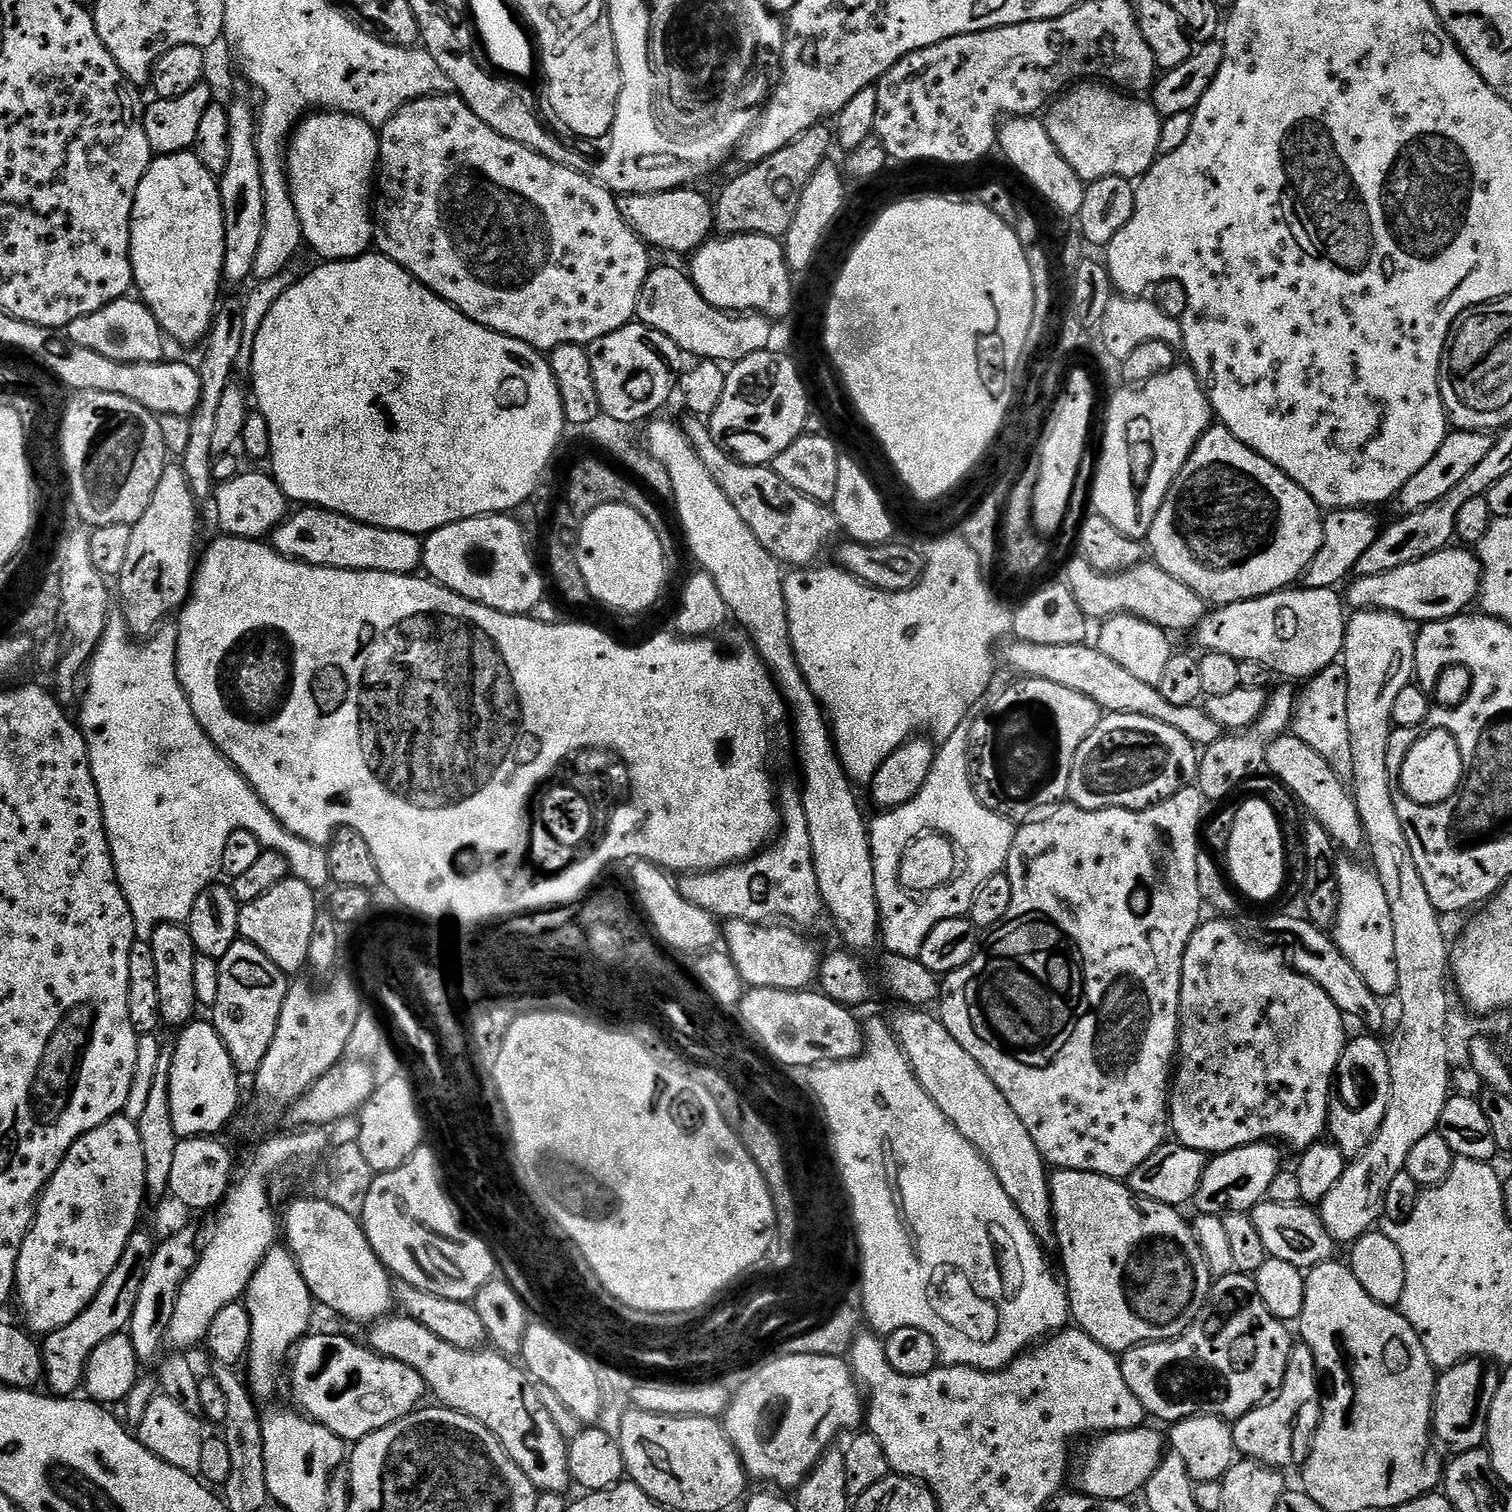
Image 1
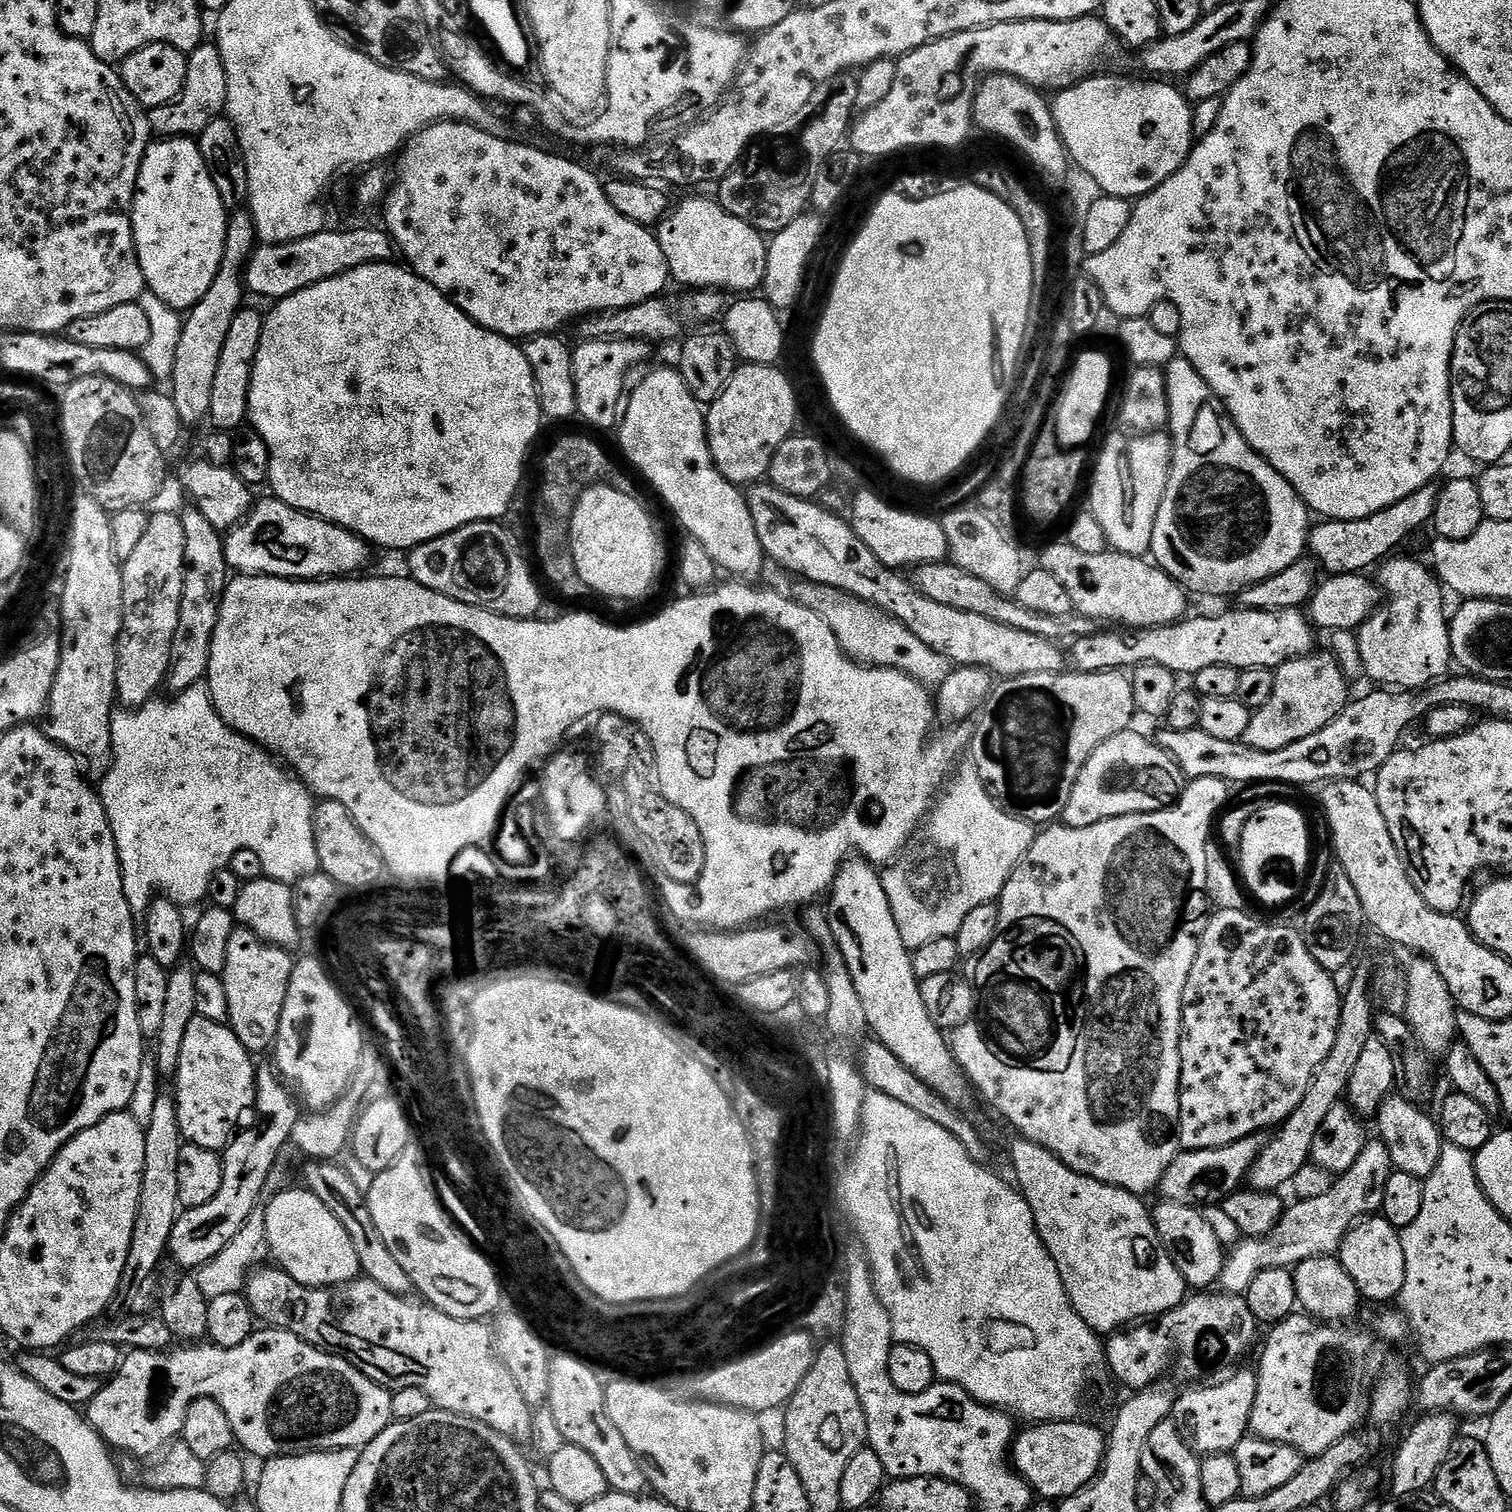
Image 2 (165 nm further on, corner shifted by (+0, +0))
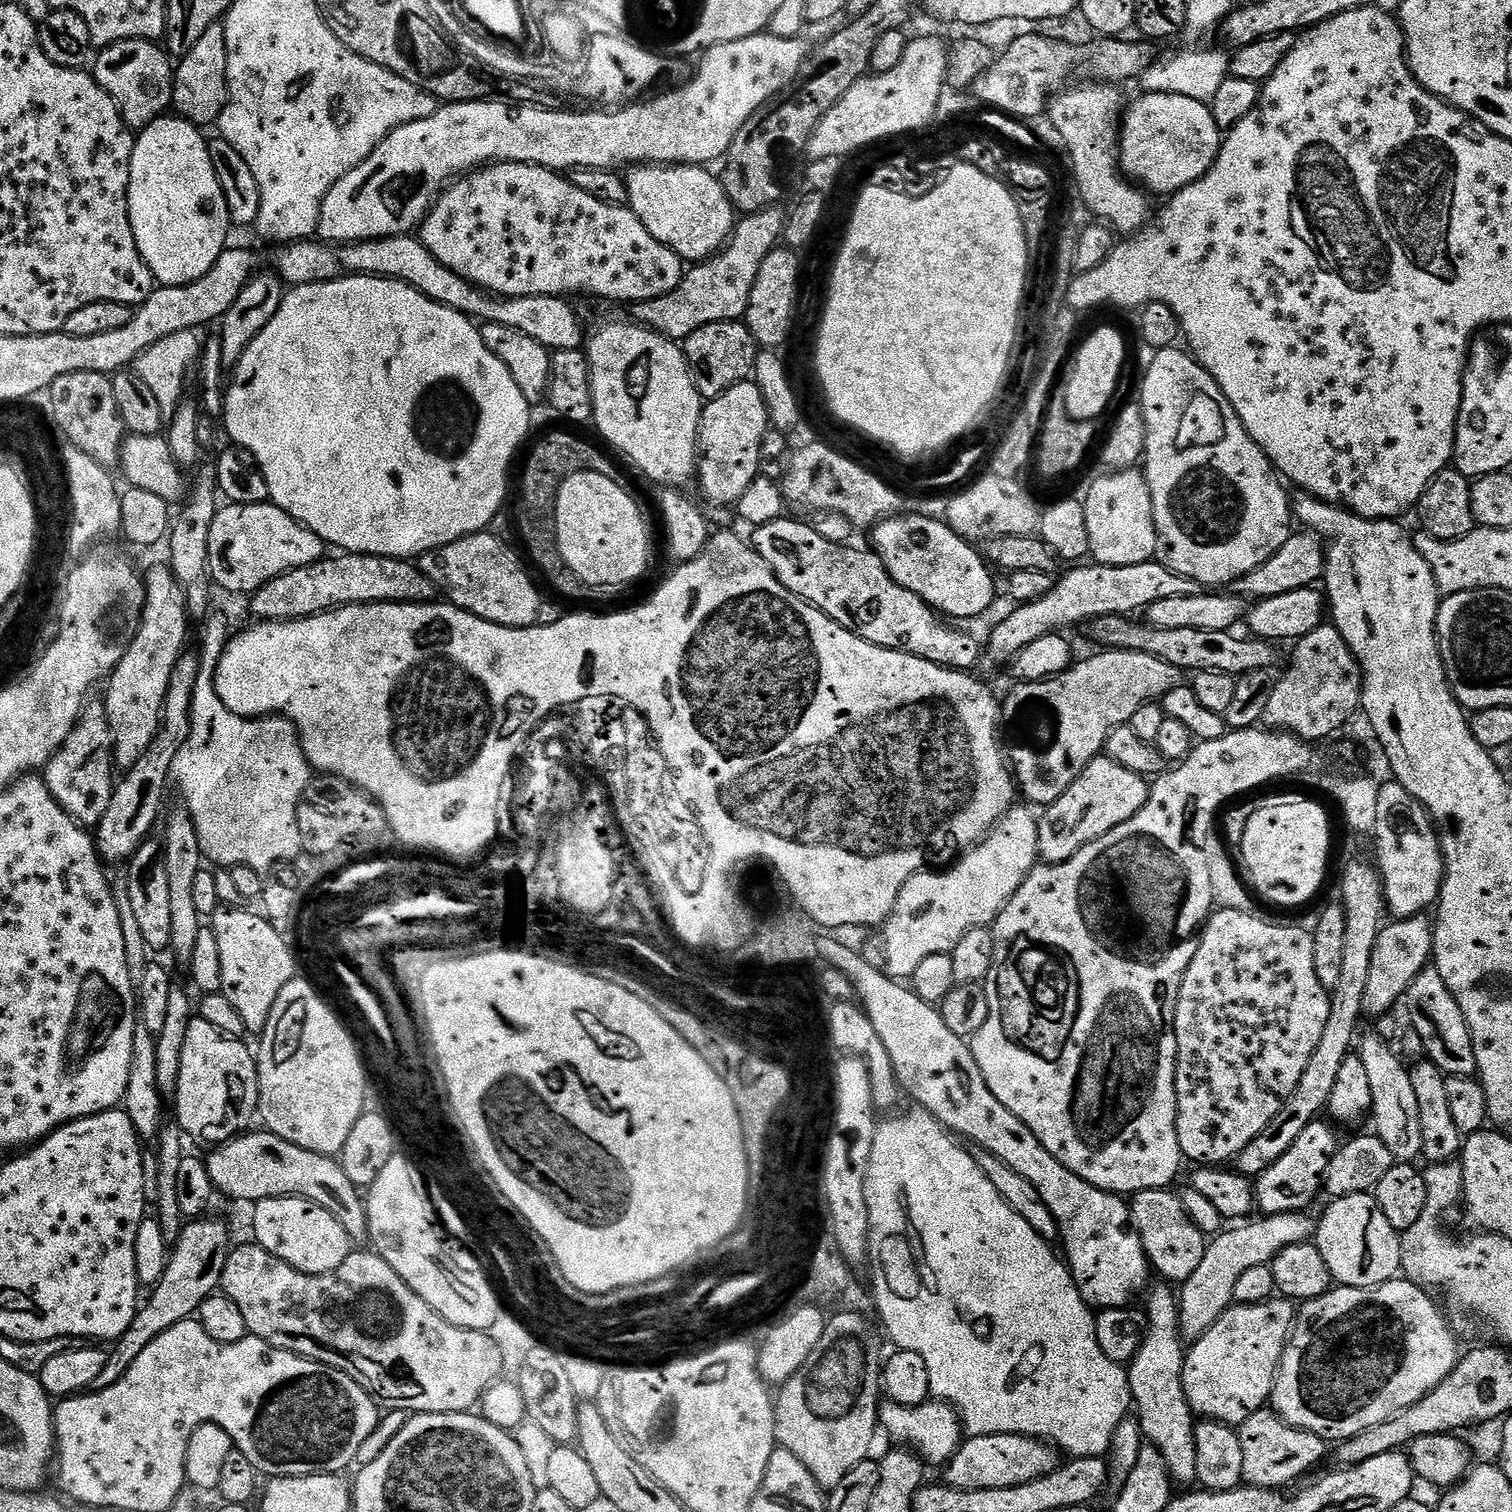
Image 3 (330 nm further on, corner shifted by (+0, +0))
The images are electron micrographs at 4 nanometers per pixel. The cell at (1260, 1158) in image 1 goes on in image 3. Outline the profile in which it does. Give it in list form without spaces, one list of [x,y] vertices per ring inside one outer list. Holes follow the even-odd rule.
[[[1424,914],[1405,920],[1393,919],[1381,927],[1378,942],[1374,942],[1374,954],[1370,957],[1370,974],[1366,981],[1364,998],[1365,1017],[1389,1015],[1393,1011],[1392,1007],[1407,997],[1408,988],[1414,978],[1418,978],[1423,968],[1429,967],[1433,927],[1433,921]]]

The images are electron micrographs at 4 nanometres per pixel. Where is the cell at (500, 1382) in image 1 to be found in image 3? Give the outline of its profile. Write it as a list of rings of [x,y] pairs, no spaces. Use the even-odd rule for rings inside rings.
[[[249,1242],[249,1244],[242,1245],[241,1248],[233,1247],[229,1251],[228,1261],[222,1270],[220,1288],[224,1295],[234,1298],[234,1303],[242,1310],[242,1314],[246,1318],[246,1326],[251,1335],[264,1340],[270,1346],[281,1348],[287,1352],[293,1352],[299,1356],[305,1356],[314,1362],[332,1364],[339,1361],[341,1365],[351,1369],[351,1376],[368,1391],[372,1399],[378,1402],[381,1409],[389,1412],[402,1411],[407,1414],[473,1411],[483,1401],[487,1389],[501,1379],[502,1374],[500,1374],[500,1371],[504,1372],[506,1368],[503,1352],[496,1345],[494,1336],[488,1332],[470,1330],[469,1328],[454,1326],[450,1322],[446,1322],[446,1318],[442,1318],[430,1306],[426,1306],[426,1302],[422,1302],[422,1298],[418,1298],[418,1294],[414,1294],[414,1290],[410,1290],[410,1286],[406,1286],[406,1282],[402,1282],[402,1278],[398,1278],[396,1271],[377,1252],[374,1250],[367,1251],[353,1250],[346,1258],[346,1262],[342,1262],[342,1266],[338,1266],[338,1270],[327,1272],[321,1276],[308,1276],[305,1272],[294,1270],[286,1262],[274,1258],[274,1254],[270,1254],[265,1248],[260,1247],[259,1244]]]

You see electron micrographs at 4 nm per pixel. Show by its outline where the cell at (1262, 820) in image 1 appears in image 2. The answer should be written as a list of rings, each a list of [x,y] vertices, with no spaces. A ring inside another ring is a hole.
[[[1271,802],[1265,803],[1262,810],[1258,810],[1258,814],[1254,814],[1254,818],[1250,818],[1250,822],[1246,822],[1246,830],[1242,830],[1242,842],[1238,849],[1238,855],[1240,855],[1240,864],[1238,860],[1238,872],[1242,877],[1242,884],[1245,889],[1253,897],[1257,896],[1264,904],[1288,904],[1296,895],[1300,892],[1300,883],[1304,880],[1304,875],[1308,872],[1308,820],[1295,808],[1292,804],[1271,804]]]

